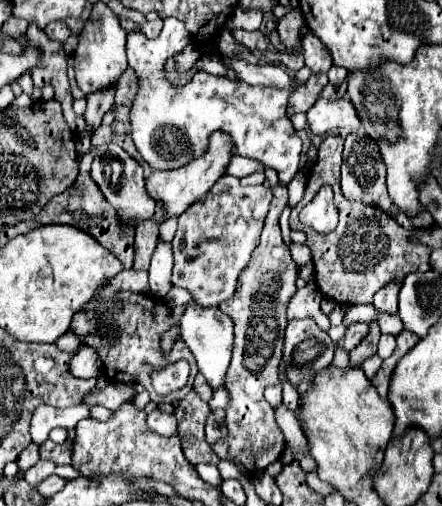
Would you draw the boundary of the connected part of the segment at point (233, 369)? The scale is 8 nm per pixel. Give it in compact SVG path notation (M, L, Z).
M274 186L272 188L274 198L270 204L270 212L266 216L266 224L260 236L260 244L256 252L250 258L250 264L240 272L238 278L238 288L232 298L222 302L218 308L222 312L228 312L228 316L234 320L234 354L232 362L224 380L224 388L230 394L230 404L226 406L226 424L228 424L228 436L214 442L212 450L218 454L220 460L230 460L240 468L242 474L254 474L260 470L266 470L268 464L276 462L282 456L284 450L284 436L280 428L274 422L274 408L264 400L262 392L268 384L278 384L278 366L282 360L282 346L284 346L284 328L286 328L286 306L292 294L296 292L296 278L298 278L298 268L296 262L290 258L290 250L282 240L282 232L278 226L278 218L288 202L288 188Z

